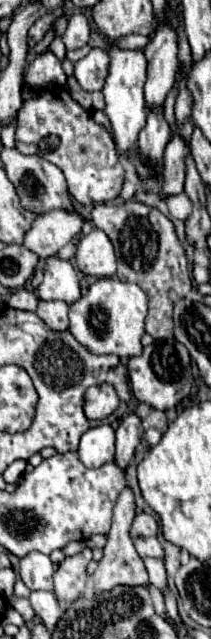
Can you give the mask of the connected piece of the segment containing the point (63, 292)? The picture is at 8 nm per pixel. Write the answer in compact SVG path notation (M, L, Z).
M58 257L44 261L44 279L36 291L42 301L66 301L72 305L80 299L80 285L72 265Z

